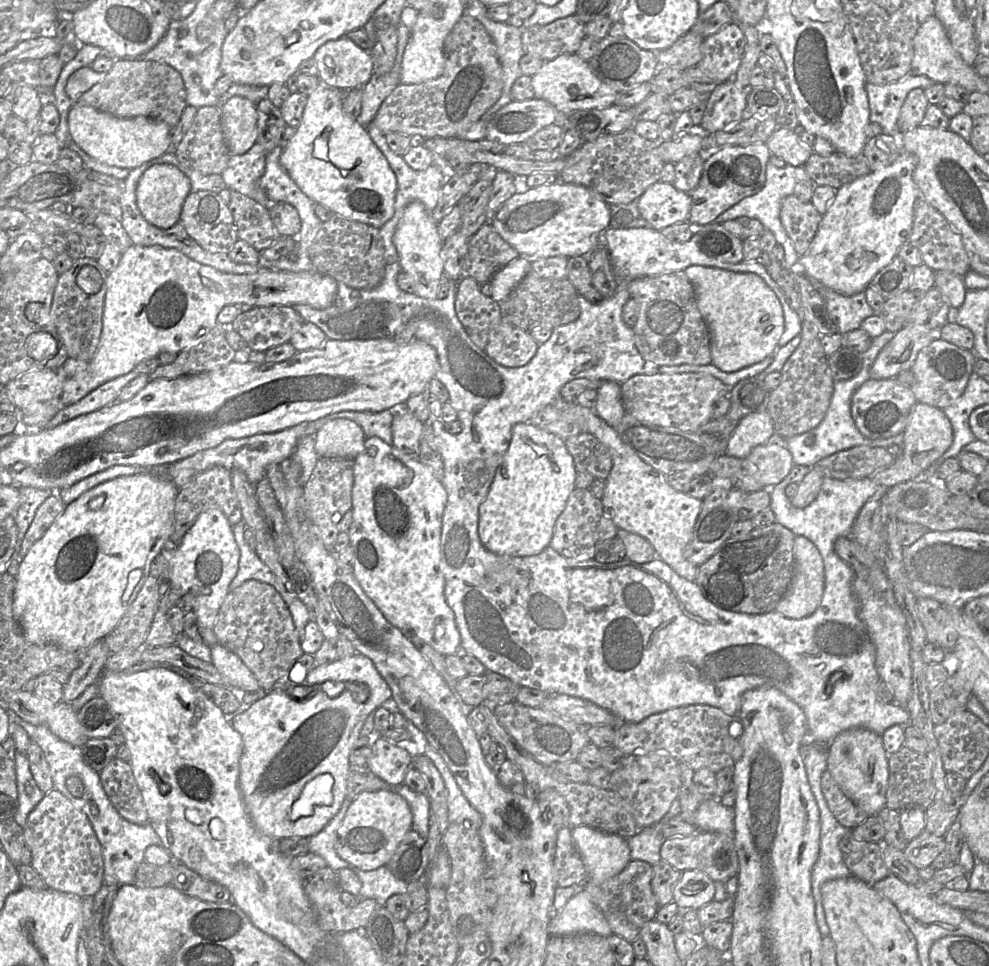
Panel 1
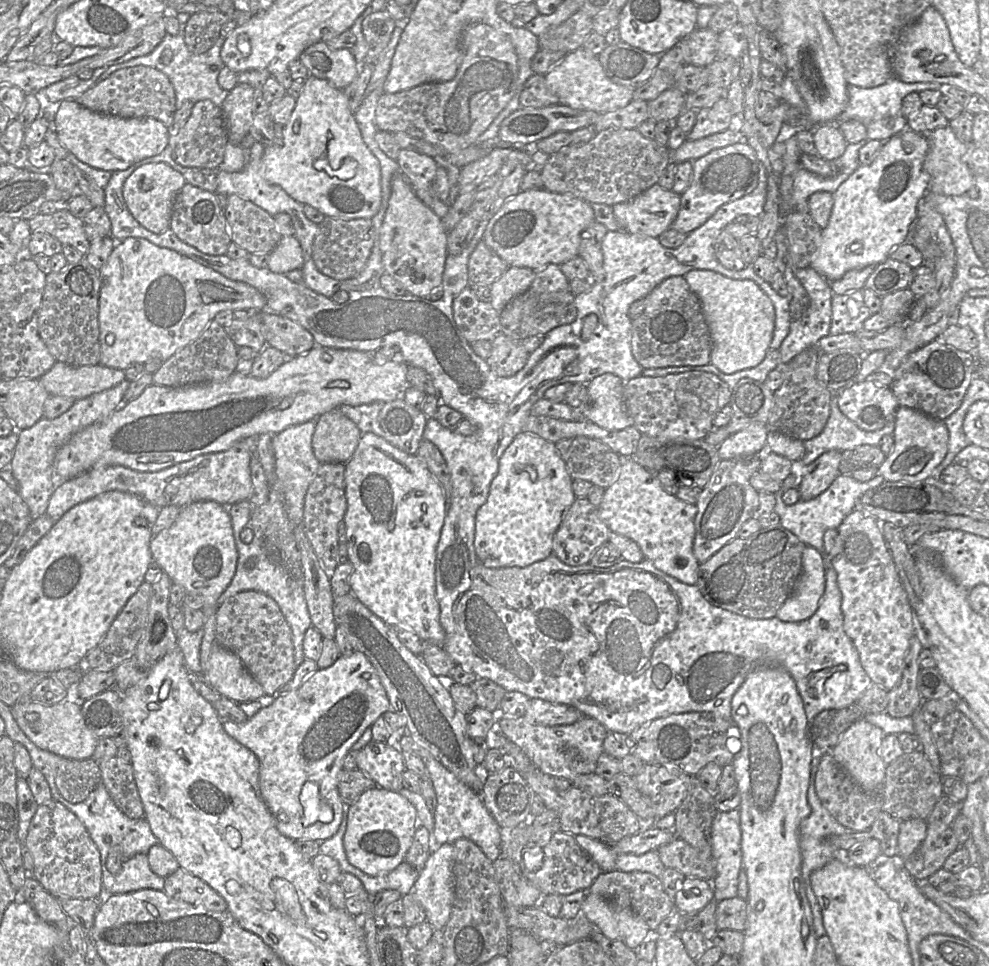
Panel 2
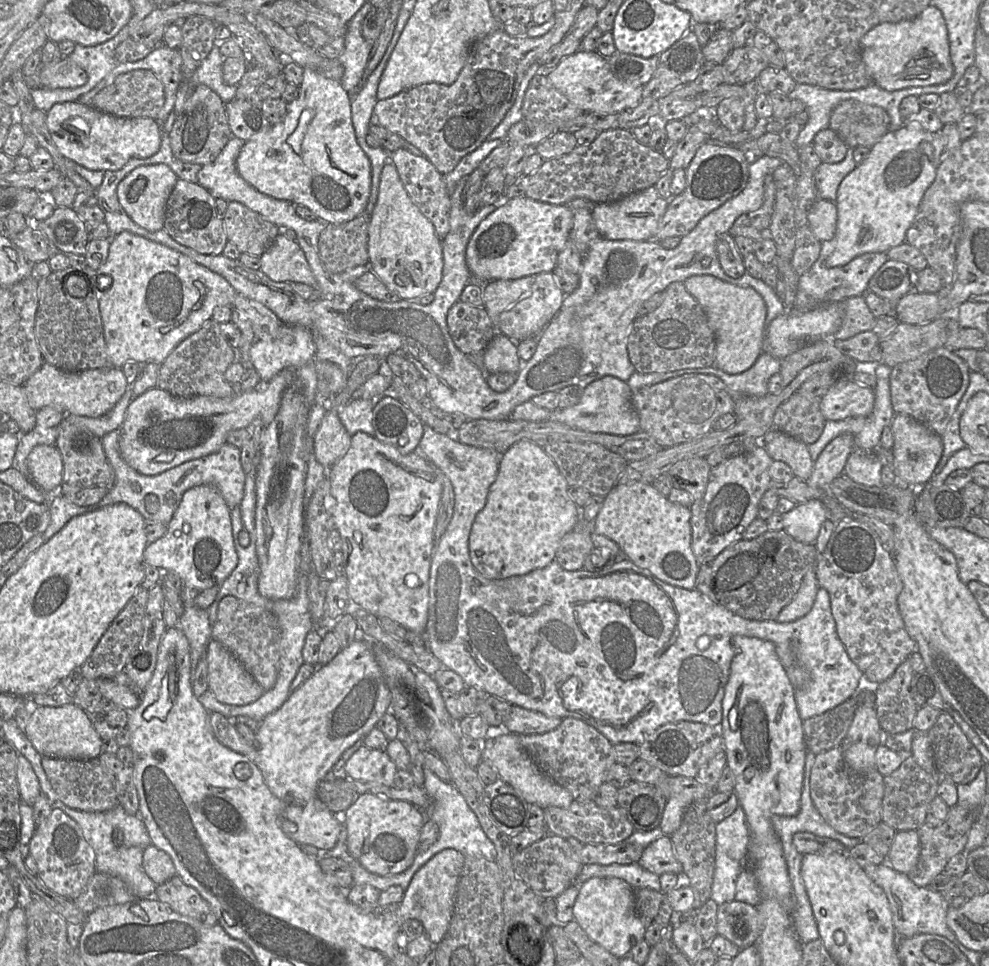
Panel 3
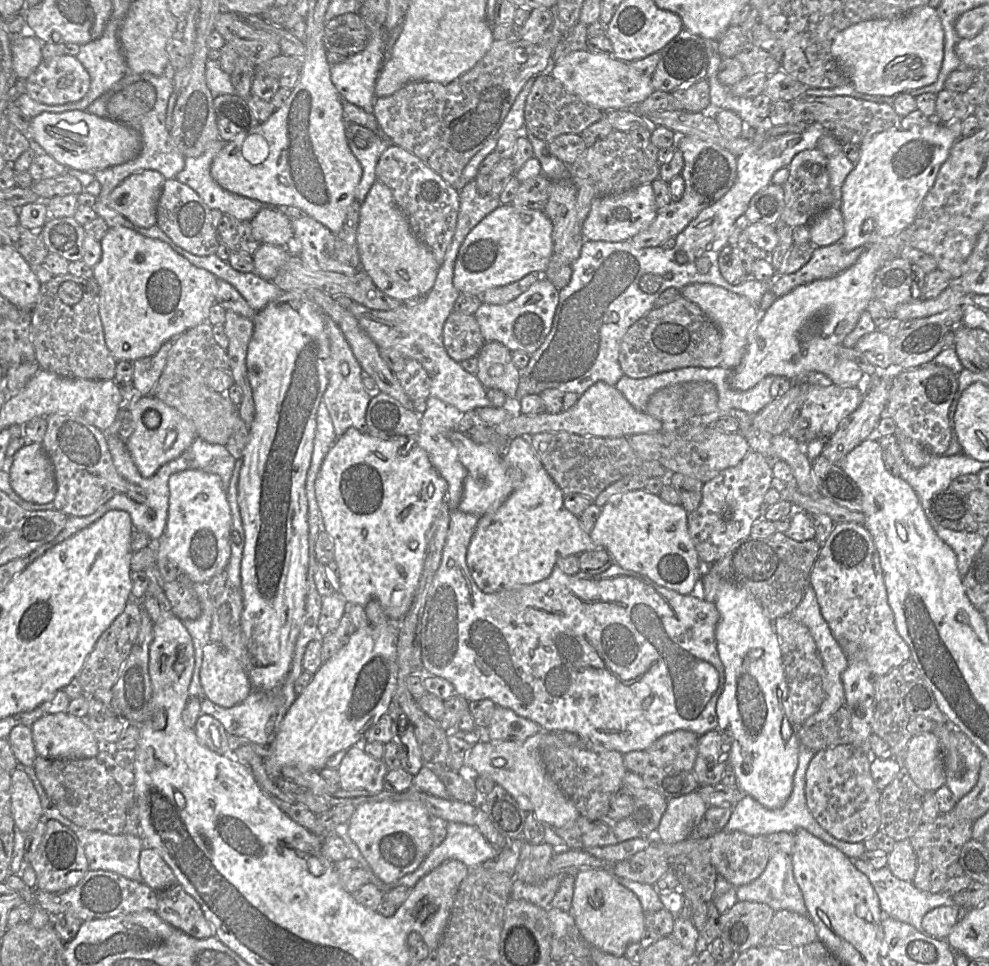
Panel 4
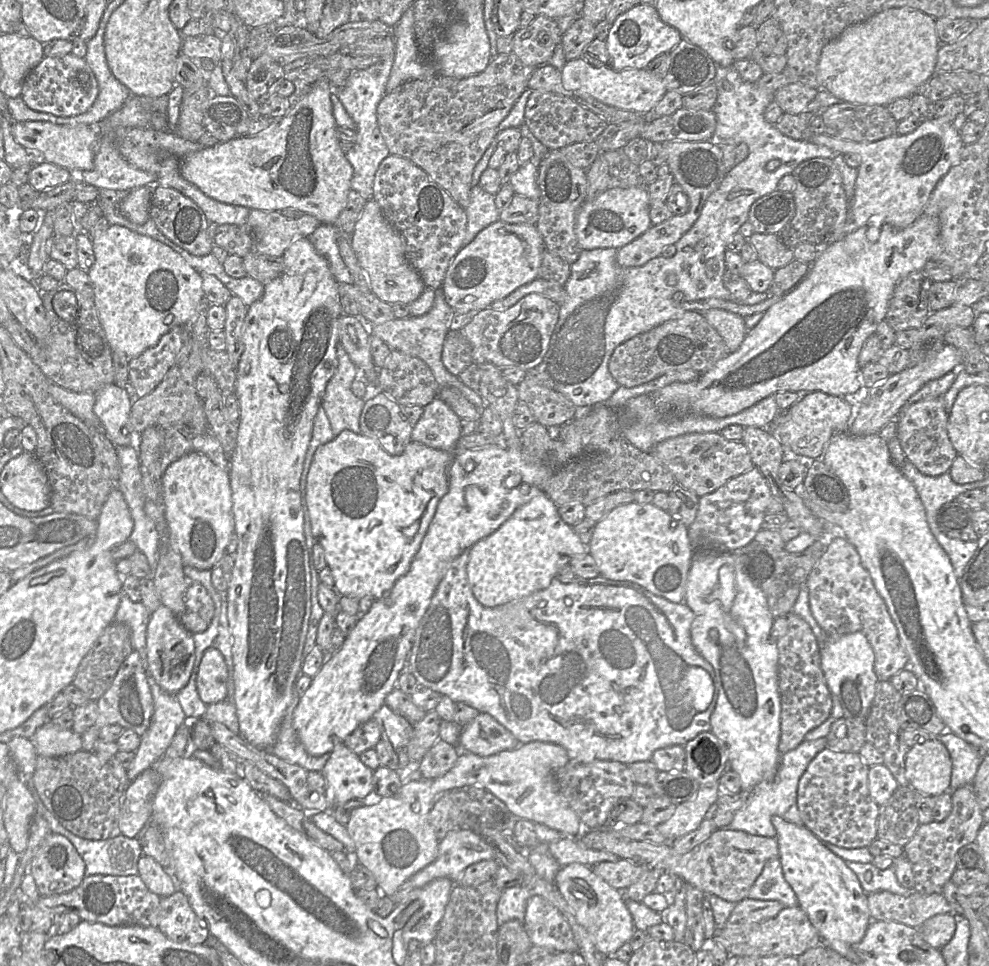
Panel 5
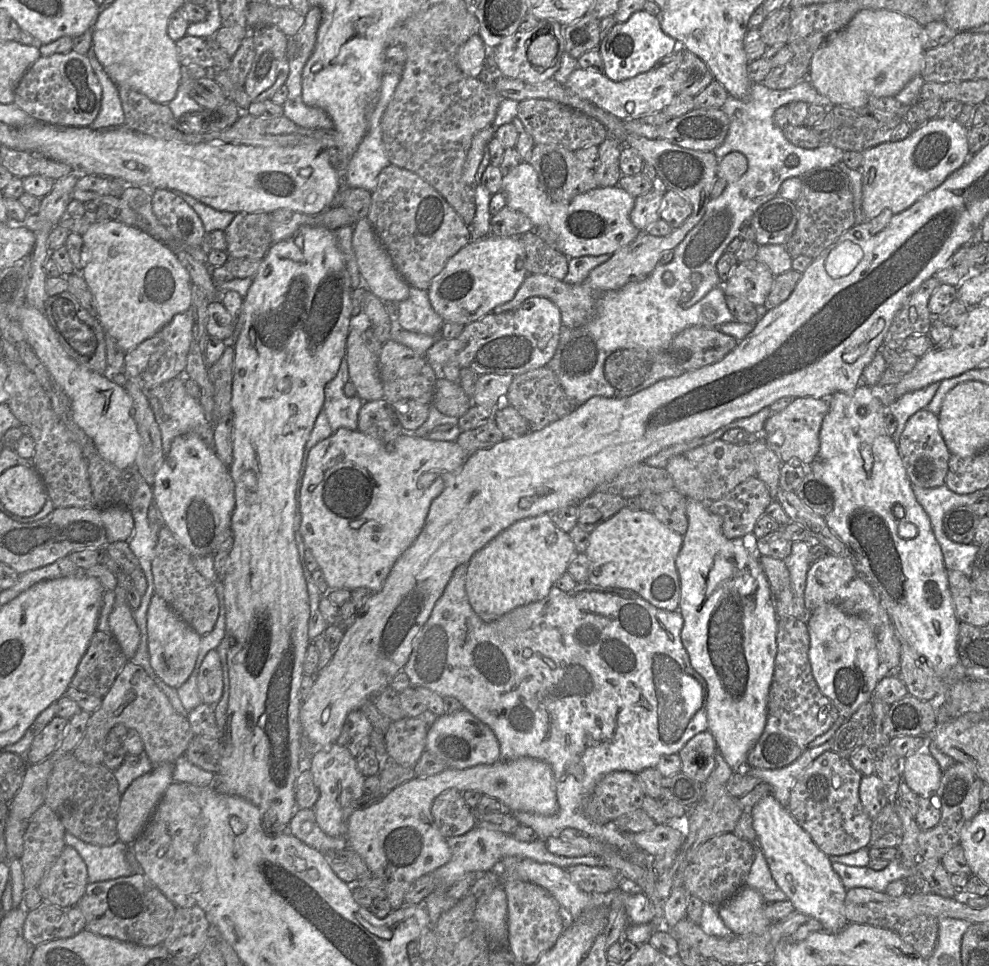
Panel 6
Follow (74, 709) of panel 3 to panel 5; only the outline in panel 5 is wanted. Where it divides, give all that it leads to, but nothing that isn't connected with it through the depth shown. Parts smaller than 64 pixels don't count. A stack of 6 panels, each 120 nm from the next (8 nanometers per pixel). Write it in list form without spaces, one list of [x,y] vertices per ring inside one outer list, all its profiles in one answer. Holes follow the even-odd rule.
[[[48,720],[30,739],[36,752],[45,757],[61,757],[82,750],[82,736],[72,729],[61,729]]]

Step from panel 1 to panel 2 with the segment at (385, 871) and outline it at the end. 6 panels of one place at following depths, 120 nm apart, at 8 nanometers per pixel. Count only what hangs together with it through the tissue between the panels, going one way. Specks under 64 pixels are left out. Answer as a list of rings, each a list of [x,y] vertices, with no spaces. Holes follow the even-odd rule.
[[[405,861],[394,870],[377,876],[370,876],[357,867],[351,864],[349,865],[351,868],[346,869],[346,872],[357,877],[362,882],[365,890],[370,896],[374,896],[380,891],[389,889],[397,890],[402,896],[404,896],[411,892],[419,874]]]

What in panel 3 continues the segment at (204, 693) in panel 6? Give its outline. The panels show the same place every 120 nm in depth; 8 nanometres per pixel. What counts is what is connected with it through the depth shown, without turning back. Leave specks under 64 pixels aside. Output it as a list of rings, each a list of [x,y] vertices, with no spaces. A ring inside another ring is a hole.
[[[218,641],[209,642],[206,657],[208,689],[219,702],[241,706],[255,702],[264,693],[243,664]]]

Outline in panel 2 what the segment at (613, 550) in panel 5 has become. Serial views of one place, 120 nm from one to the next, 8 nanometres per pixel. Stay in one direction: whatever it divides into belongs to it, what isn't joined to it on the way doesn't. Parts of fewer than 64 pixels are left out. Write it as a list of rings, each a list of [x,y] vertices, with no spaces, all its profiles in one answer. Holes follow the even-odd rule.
[[[634,457],[622,458],[618,478],[605,489],[602,502],[598,506],[599,517],[610,531],[633,540],[640,547],[645,559],[658,570],[688,585],[696,585],[699,566],[693,554],[696,513],[696,504],[686,503],[664,491],[656,474],[641,466]]]

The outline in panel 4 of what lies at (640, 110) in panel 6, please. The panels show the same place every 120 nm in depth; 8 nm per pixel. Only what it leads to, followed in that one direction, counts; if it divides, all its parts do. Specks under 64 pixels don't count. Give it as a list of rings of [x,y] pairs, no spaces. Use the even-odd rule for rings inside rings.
[[[587,49],[571,52],[555,64],[552,64],[548,71],[542,74],[549,74],[559,81],[569,93],[574,94],[601,111],[625,109],[629,106],[637,106],[647,99],[653,92],[651,77],[637,73],[629,63],[617,60],[614,57],[602,54],[593,54]]]

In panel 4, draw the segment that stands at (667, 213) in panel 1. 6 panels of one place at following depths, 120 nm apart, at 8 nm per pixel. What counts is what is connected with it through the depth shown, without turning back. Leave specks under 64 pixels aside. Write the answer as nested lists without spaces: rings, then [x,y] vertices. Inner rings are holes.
[[[644,184],[621,194],[597,195],[591,202],[589,214],[581,225],[585,240],[619,242],[631,239],[646,228],[657,216],[652,184]]]

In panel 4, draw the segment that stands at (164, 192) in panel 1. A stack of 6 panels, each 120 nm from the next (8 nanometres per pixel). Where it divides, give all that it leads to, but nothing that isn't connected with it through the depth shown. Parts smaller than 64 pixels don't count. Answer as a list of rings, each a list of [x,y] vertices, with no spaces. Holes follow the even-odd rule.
[[[155,170],[132,174],[110,193],[108,206],[138,227],[155,226],[157,204],[165,181]]]

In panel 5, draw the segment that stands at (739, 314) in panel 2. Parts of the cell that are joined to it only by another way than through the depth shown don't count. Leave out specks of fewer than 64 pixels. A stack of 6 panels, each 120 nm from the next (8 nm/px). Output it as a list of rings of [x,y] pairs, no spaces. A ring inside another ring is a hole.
[[[717,308],[708,309],[701,314],[717,330],[730,352],[739,348],[748,332],[744,317]]]

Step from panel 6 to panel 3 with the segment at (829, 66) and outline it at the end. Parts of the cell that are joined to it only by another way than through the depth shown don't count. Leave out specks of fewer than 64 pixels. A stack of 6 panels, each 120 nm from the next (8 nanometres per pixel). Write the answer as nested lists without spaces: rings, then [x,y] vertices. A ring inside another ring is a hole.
[[[932,4],[916,18],[876,25],[860,43],[862,59],[873,83],[887,91],[943,84],[954,74],[945,19]]]

